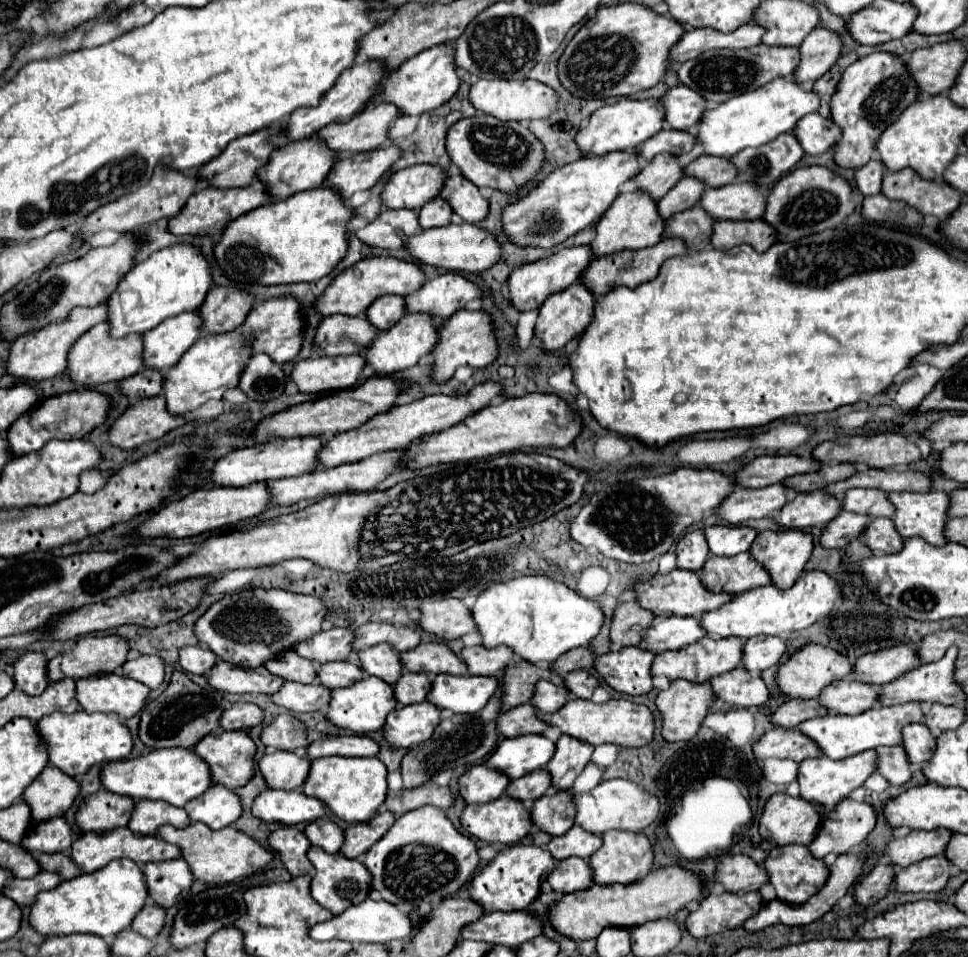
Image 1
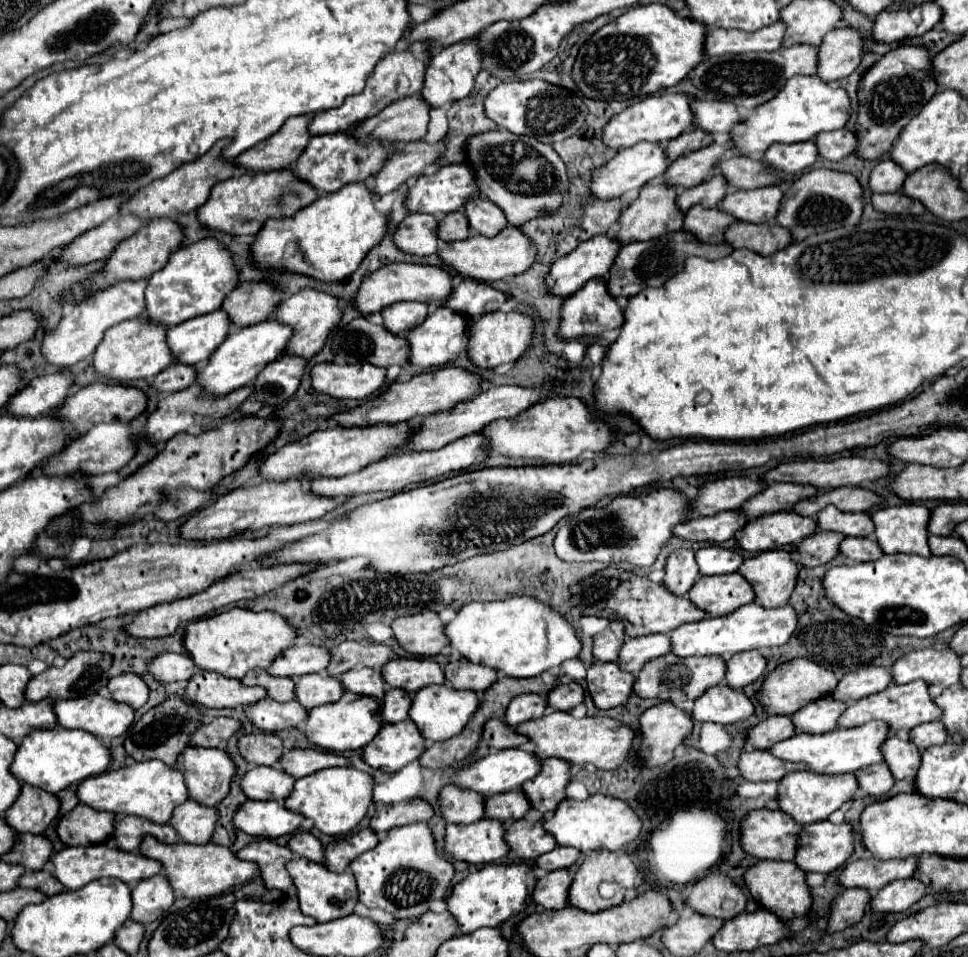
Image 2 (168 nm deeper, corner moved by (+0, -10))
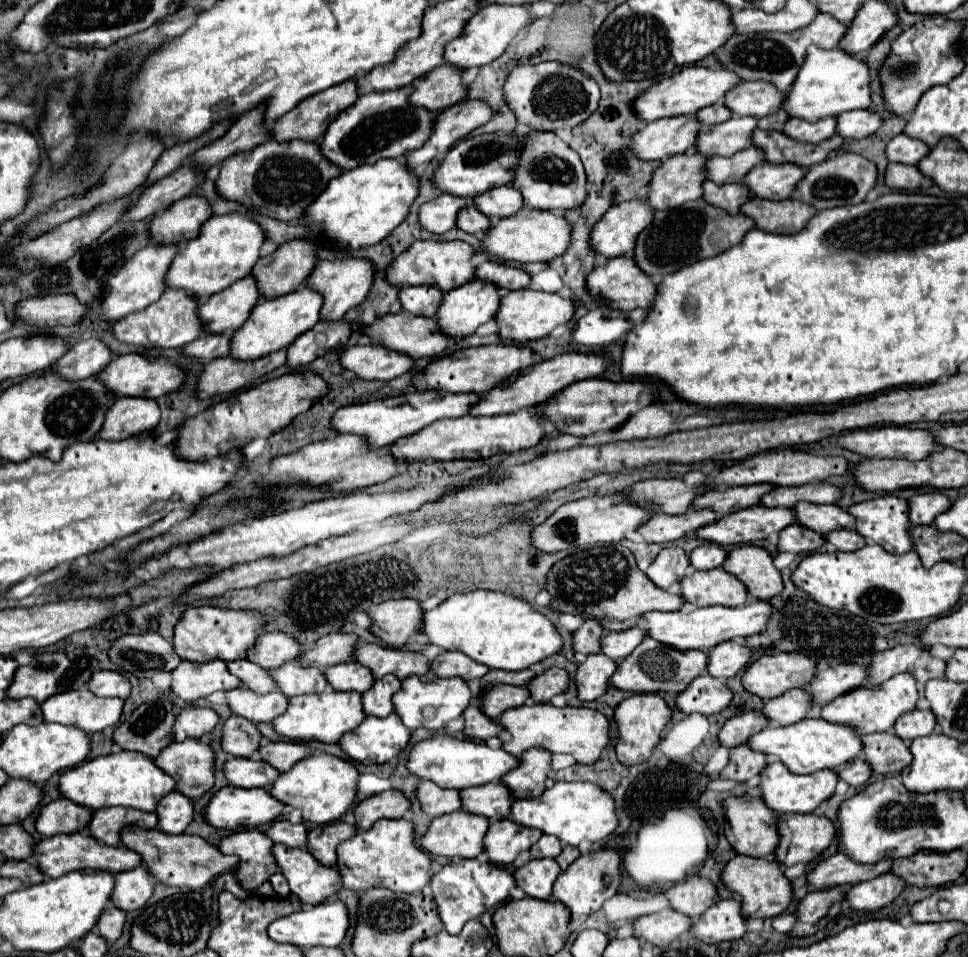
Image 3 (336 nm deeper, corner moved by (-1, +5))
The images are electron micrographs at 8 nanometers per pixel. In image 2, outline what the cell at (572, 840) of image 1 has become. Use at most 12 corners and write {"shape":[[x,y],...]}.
{"shape":[[555,847],[535,865],[547,871],[571,867],[581,851]]}

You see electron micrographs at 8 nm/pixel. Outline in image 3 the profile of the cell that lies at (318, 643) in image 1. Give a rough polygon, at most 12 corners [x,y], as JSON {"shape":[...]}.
{"shape":[[264,632],[246,660],[274,670],[302,646],[284,632]]}

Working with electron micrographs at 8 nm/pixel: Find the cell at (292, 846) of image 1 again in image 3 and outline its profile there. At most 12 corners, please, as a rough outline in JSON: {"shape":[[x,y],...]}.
{"shape":[[258,830],[222,838],[218,850],[240,858],[236,878],[254,892],[278,868]]}

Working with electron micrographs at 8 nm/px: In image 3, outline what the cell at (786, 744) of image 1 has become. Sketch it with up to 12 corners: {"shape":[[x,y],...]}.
{"shape":[[748,744],[730,750],[720,778],[746,782],[766,766]]}

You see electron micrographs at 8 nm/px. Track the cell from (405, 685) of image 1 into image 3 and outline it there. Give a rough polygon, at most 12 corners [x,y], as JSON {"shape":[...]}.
{"shape":[[384,676],[362,694],[364,714],[386,718],[400,680]]}

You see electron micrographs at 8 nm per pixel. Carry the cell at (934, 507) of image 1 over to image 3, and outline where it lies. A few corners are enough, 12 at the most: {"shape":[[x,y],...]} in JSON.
{"shape":[[892,494],[848,508],[868,544],[912,550],[908,502]]}

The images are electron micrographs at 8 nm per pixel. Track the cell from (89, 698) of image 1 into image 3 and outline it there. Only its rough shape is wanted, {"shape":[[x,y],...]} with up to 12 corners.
{"shape":[[88,688],[50,696],[44,722],[94,734],[116,726],[120,698],[98,698]]}

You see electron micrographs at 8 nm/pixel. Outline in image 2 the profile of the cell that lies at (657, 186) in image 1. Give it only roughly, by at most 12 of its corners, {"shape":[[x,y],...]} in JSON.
{"shape":[[729,143],[671,161],[663,175],[669,187],[689,189],[709,179]]}

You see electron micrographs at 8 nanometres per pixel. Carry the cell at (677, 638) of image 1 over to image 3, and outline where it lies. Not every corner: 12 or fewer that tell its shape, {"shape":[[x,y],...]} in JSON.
{"shape":[[642,628],[604,634],[600,652],[624,660],[642,640]]}

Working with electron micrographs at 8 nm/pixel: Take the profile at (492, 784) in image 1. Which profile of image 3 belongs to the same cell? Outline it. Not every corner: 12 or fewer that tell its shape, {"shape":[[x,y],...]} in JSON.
{"shape":[[416,784],[420,808],[430,818],[460,808],[456,790]]}

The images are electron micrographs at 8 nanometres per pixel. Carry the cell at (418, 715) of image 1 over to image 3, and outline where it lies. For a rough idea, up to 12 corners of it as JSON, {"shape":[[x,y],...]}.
{"shape":[[396,714],[368,716],[338,746],[370,766],[396,758],[410,730]]}

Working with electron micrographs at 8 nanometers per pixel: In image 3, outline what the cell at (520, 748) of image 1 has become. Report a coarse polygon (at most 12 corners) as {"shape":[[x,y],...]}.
{"shape":[[436,734],[406,768],[440,788],[498,782],[518,758],[484,742]]}

